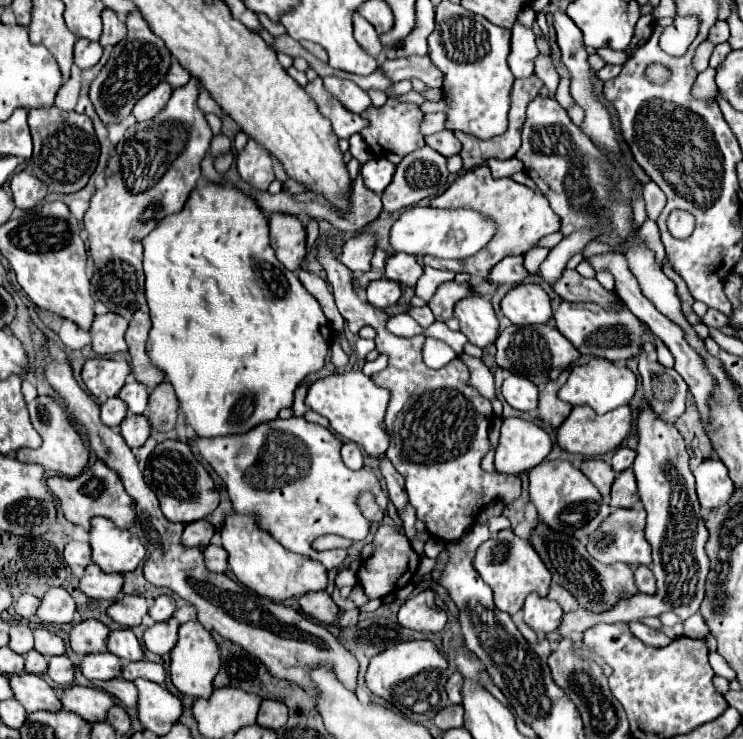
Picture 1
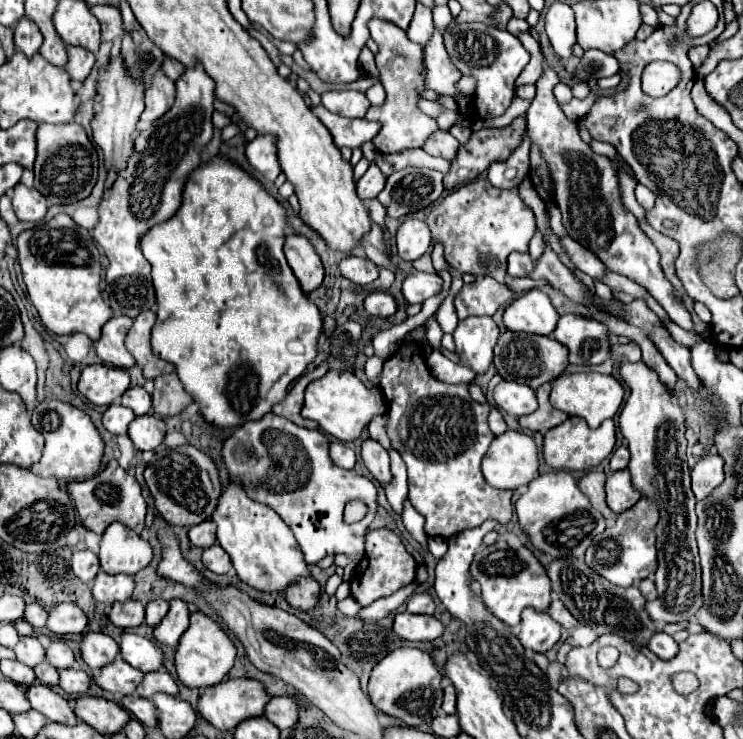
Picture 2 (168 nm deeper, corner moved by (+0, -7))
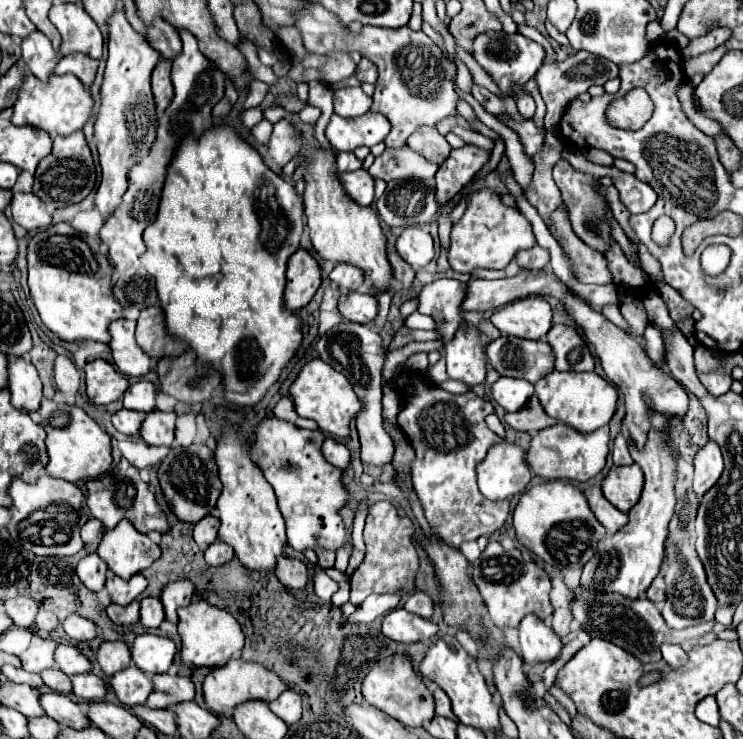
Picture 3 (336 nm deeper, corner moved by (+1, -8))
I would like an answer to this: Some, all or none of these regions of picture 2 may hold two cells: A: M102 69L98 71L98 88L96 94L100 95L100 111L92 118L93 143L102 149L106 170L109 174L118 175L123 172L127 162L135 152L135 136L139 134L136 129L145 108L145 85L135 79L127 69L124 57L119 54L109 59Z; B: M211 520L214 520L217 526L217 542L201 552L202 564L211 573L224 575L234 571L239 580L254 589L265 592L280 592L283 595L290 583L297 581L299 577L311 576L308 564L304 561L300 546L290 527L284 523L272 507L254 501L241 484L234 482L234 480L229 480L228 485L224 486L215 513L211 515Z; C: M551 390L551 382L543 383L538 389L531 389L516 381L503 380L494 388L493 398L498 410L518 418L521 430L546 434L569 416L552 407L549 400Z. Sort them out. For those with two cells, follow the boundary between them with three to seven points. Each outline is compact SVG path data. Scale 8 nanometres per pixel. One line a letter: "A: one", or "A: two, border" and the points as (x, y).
A: one
B: two, border (216, 542), (227, 552), (233, 570)
C: two, border (535, 389), (535, 409), (518, 418)

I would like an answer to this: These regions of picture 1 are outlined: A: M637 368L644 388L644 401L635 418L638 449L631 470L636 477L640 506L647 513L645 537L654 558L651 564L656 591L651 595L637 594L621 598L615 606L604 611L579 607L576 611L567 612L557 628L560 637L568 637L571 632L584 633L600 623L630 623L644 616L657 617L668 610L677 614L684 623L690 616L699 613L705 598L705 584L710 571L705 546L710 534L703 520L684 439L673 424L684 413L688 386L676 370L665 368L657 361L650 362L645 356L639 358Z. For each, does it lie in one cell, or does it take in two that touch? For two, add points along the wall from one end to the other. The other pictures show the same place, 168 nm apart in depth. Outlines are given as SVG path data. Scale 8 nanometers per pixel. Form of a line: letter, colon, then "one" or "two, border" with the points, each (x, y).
A: two, border (644, 400), (657, 416), (666, 422), (672, 423)

